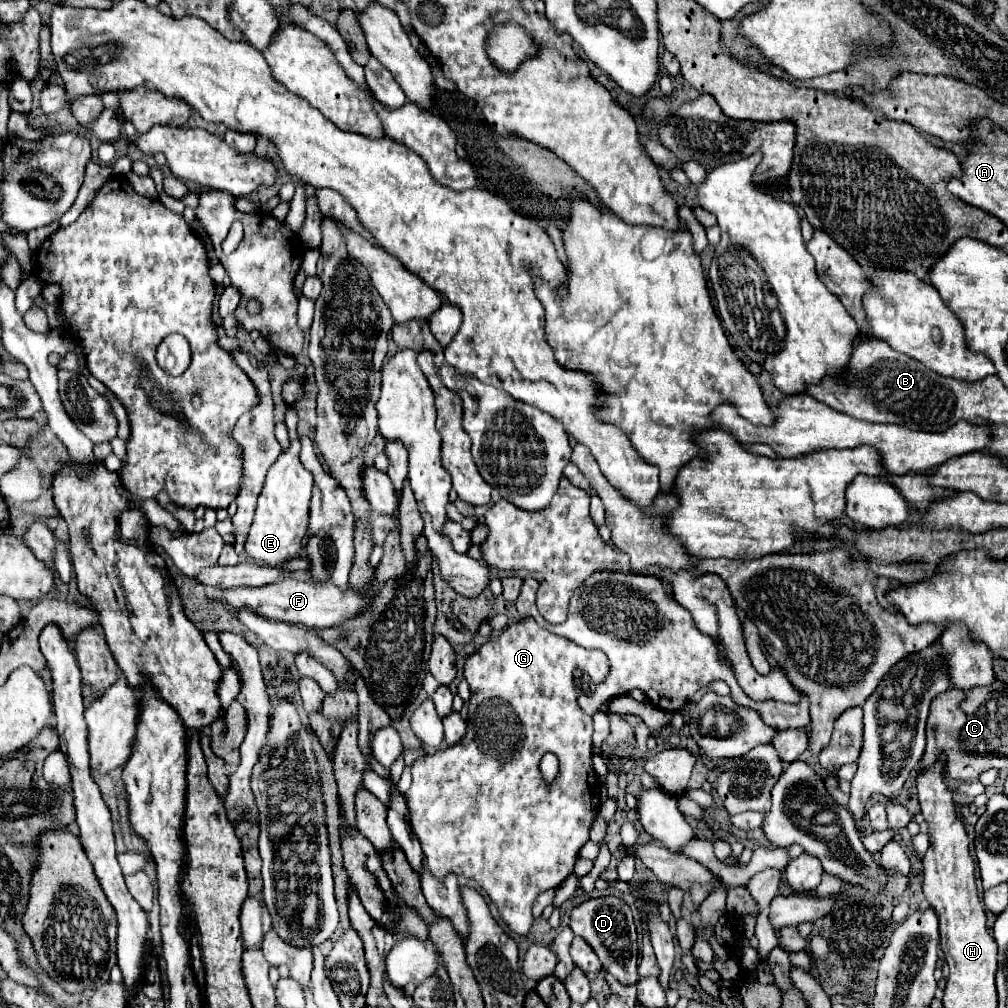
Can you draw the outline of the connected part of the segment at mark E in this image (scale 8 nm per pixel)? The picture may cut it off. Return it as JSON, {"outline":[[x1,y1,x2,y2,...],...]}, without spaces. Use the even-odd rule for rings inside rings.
{"outline":[[293,408,286,412,285,423,291,436,291,446,277,458,277,462,267,472,263,492,257,500,255,520,251,524,247,544,245,544,245,554,249,554,259,564,267,564,267,566,279,566,291,558,301,556,303,552,301,538,307,534,309,502,313,490,313,476,299,460,301,444,297,438,298,416]]}

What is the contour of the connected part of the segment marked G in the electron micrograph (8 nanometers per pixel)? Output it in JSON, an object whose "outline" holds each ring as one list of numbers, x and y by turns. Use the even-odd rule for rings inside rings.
{"outline":[[523,618,517,624,511,624,507,630,503,630,501,636,491,638,489,642,485,642,473,656,467,658,465,662,465,680,471,686,471,700,469,700,469,718,467,718,467,734,461,742,457,742,455,746,449,746,445,750,435,752,433,756,423,756,417,758,411,766,411,776,413,776,413,784,405,794,407,800,407,810,411,814,411,828,415,830,417,838,421,840,423,852,425,852,425,862,429,872,439,878,445,880,447,874,457,874,457,876,465,876,475,880,491,898,491,902,497,906,499,916,503,918,503,922,517,934,527,934,531,924,533,924,533,916,531,916,531,906,537,898,537,894,549,890,549,888,557,888,561,886,561,882,573,872,575,860,579,856,581,846,589,840,589,828,591,822,595,820,597,812,599,812,599,804,601,804,601,788,599,788,599,780,593,772,591,766,591,734,593,734,593,720,591,716,587,716,579,704,577,704,577,686,575,686,575,672,581,670,585,674,587,668,587,678,591,678,593,682,601,682,607,676,607,656,599,650,587,650,581,648,579,644,551,634,545,628,539,628,539,624,533,618],[553,752,559,758,559,774,553,780,551,786,545,784,541,770,539,770,539,762,543,758,543,754]]}

